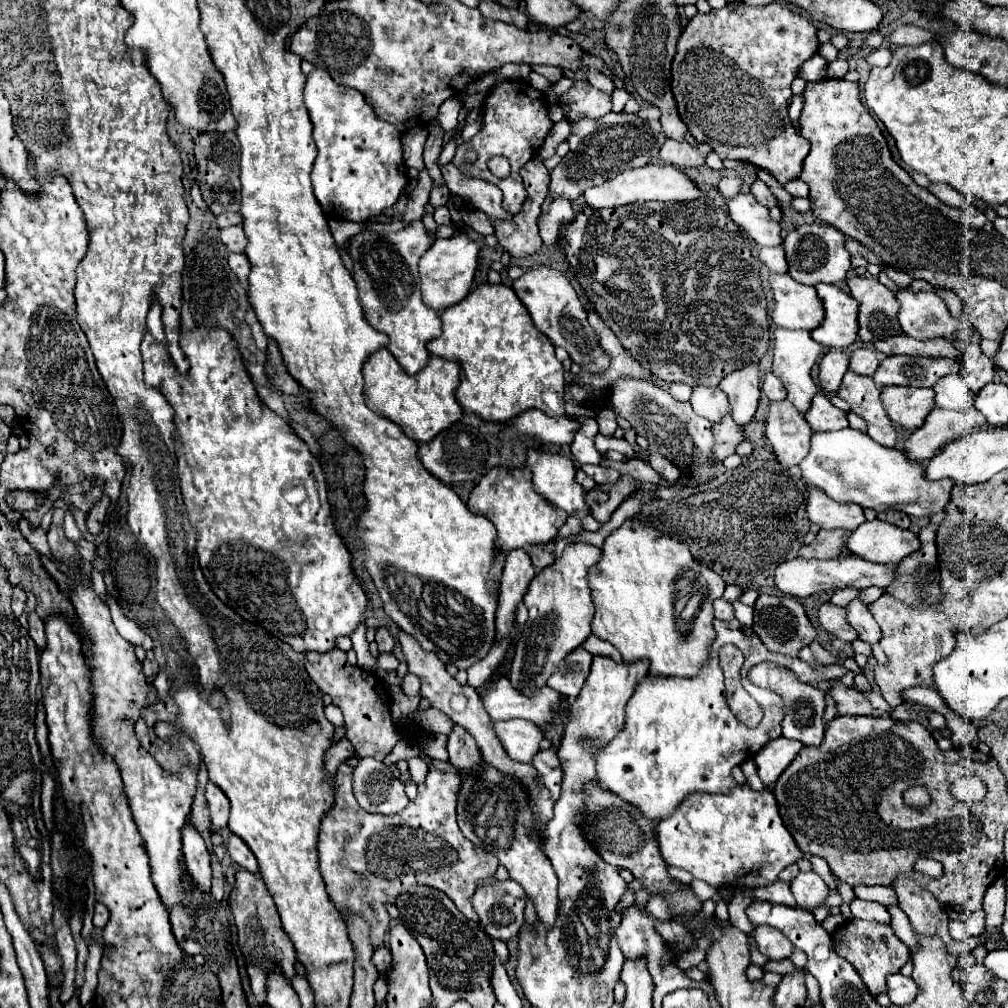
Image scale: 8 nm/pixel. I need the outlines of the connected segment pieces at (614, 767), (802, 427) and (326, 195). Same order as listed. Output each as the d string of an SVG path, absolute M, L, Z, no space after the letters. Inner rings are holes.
M714 620L714 630L716 638L708 650L708 660L700 674L694 678L644 676L644 680L636 684L636 692L626 704L626 724L614 736L614 740L610 740L604 750L596 750L590 742L584 744L586 750L594 752L600 784L620 794L626 802L638 806L652 822L660 822L670 816L678 802L682 802L692 792L728 792L734 788L736 780L730 776L730 770L782 734L780 722L784 718L784 704L778 694L756 688L748 682L746 674L754 664L764 660L778 662L794 670L802 682L834 680L848 672L842 664L810 666L798 658L768 652L754 630L742 626L738 620ZM724 644L734 644L746 658L742 668L742 686L764 710L764 718L758 728L744 726L726 704L724 674L718 664L718 650Z
M772 402L766 420L766 438L774 448L776 460L782 466L800 464L800 460L810 450L812 428L804 416L788 402Z
M314 68L308 74L304 104L314 124L318 148L312 188L324 214L328 218L366 222L370 216L380 216L386 208L392 208L408 184L400 132L392 124L378 120L360 92L336 84L324 68Z

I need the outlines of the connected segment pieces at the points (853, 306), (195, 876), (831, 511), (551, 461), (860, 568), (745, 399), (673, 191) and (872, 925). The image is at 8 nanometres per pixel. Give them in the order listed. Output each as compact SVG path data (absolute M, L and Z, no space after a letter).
M818 284L816 292L824 302L824 322L812 330L812 338L828 348L848 348L858 338L858 304L832 284Z
M186 822L184 832L182 832L182 854L184 854L184 864L188 868L188 874L192 882L202 890L210 892L210 854L206 850L206 844L202 836L196 832L196 828Z
M812 488L808 496L808 518L812 524L818 524L824 530L842 528L846 532L854 532L866 518L864 510L856 504L840 504L820 488Z
M536 448L526 450L526 464L532 470L534 490L554 506L572 514L574 510L588 512L584 490L576 482L576 466L568 456L542 452Z
M850 556L842 560L786 560L778 564L776 568L776 586L794 598L806 598L814 592L834 592L838 588L868 588L868 586L880 586L886 588L894 578L894 566L888 564L874 564L866 562L860 556Z
M750 364L740 372L732 372L720 382L720 390L728 396L736 424L748 424L756 414L760 398L758 374L758 364Z
M646 164L636 170L626 170L618 174L616 178L604 182L602 186L590 188L584 192L584 200L590 208L614 208L622 204L632 204L632 202L648 202L648 200L658 200L658 202L682 202L682 200L696 200L702 196L702 190L690 180L688 174L684 174L676 166L658 166L658 164Z
M854 918L832 934L832 942L834 942L834 952L856 968L856 972L860 974L864 986L868 988L868 992L872 992L872 996L886 992L886 976L898 972L910 960L910 950L892 932L892 928L878 922L866 922Z

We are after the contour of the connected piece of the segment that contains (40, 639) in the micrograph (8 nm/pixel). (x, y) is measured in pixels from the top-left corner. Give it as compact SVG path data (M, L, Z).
M34 612L34 614L30 614L28 624L30 624L30 628L28 628L30 638L36 642L36 648L42 650L42 648L46 646L46 636L44 636L44 622L42 622L42 618L36 616L36 612Z

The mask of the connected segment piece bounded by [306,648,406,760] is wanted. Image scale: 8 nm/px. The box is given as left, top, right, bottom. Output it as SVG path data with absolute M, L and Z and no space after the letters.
M334 648L332 652L308 652L306 654L306 672L316 682L316 686L332 696L332 704L336 704L344 714L344 728L346 738L352 742L354 752L358 758L376 758L384 760L386 754L392 752L392 748L402 740L406 734L400 732L400 728L394 724L394 718L390 714L390 708L382 700L376 688L382 688L380 682L374 682L374 674L366 672L358 666L352 666L346 658L346 652L340 648Z

